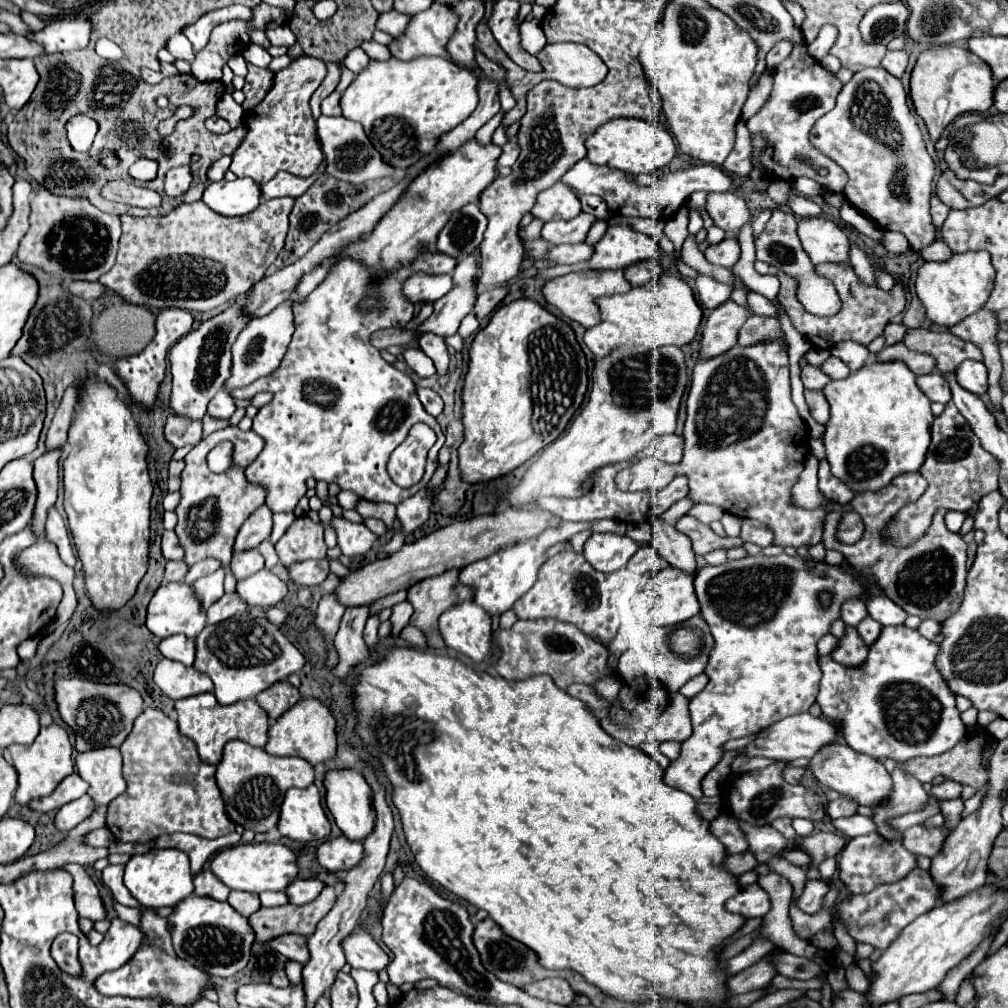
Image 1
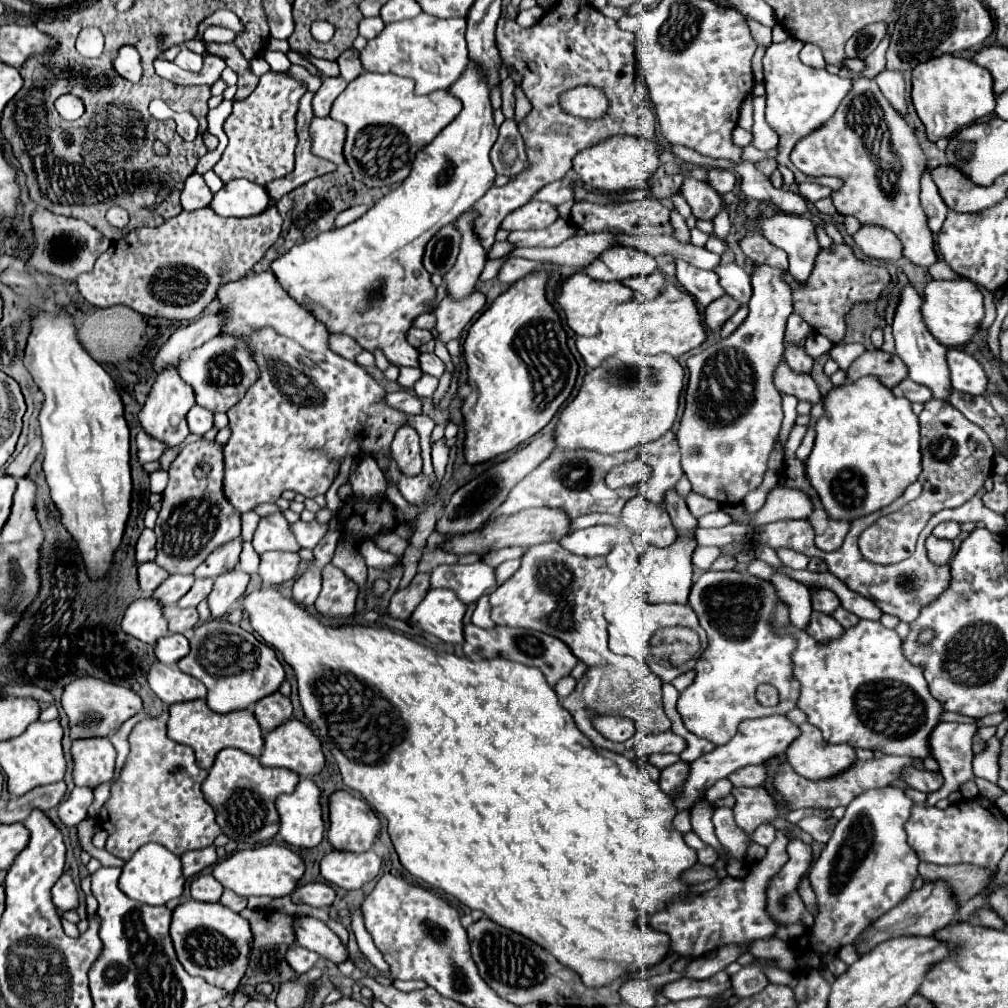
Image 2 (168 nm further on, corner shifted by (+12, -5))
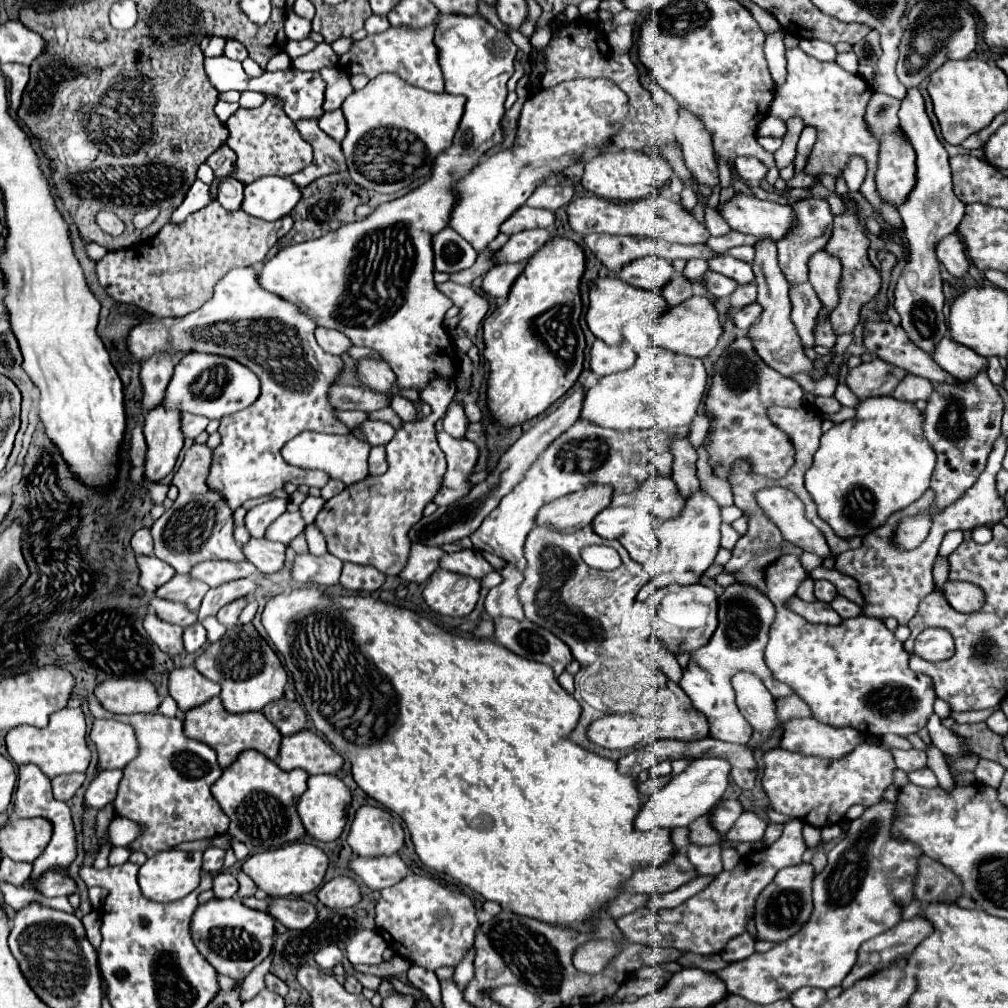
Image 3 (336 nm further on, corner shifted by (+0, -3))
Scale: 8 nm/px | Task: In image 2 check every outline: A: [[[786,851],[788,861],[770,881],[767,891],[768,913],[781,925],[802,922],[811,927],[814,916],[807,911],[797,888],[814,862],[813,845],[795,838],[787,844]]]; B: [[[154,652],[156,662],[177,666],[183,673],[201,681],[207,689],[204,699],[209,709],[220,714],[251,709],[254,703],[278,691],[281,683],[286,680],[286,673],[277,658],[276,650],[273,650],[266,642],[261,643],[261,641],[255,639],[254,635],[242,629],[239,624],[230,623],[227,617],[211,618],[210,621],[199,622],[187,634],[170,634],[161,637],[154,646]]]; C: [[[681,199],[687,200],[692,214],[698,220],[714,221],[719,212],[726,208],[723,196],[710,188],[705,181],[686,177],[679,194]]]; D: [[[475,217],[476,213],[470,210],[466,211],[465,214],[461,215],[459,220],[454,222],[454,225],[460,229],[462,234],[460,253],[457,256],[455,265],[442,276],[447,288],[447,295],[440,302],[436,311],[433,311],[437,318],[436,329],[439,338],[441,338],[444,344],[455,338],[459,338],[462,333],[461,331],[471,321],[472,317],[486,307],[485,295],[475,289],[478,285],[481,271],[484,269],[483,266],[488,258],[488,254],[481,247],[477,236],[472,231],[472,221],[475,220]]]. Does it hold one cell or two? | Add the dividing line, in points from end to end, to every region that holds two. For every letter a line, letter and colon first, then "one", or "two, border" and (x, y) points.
A: one
B: two, border (187, 634), (189, 649), (176, 665)
C: one
D: two, border (476, 292), (460, 300), (453, 300), (446, 296)

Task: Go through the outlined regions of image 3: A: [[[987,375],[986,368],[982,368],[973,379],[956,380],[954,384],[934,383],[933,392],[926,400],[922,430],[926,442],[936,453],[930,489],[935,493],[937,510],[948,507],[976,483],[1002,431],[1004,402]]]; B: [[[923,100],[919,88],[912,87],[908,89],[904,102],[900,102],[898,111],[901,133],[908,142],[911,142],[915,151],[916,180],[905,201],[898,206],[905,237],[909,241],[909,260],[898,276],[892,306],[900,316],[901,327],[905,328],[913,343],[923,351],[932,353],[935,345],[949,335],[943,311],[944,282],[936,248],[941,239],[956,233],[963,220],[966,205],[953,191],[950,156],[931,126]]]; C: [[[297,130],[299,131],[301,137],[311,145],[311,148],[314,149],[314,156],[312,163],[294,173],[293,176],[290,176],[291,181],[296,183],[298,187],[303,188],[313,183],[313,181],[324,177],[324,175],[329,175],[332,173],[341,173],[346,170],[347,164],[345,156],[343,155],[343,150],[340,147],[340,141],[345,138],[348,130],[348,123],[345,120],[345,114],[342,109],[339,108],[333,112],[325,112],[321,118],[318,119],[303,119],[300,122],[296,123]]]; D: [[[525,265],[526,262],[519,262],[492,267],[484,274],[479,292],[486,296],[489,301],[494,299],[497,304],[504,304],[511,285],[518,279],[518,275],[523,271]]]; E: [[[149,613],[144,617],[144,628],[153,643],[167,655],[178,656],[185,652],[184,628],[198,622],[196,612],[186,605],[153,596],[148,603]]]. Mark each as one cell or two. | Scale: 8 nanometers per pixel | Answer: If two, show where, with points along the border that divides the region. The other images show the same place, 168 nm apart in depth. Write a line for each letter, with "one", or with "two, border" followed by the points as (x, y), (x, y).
A: one
B: one
C: two, border (318, 120), (318, 126), (339, 142)
D: one
E: two, border (149, 613), (151, 612), (162, 620), (183, 628)

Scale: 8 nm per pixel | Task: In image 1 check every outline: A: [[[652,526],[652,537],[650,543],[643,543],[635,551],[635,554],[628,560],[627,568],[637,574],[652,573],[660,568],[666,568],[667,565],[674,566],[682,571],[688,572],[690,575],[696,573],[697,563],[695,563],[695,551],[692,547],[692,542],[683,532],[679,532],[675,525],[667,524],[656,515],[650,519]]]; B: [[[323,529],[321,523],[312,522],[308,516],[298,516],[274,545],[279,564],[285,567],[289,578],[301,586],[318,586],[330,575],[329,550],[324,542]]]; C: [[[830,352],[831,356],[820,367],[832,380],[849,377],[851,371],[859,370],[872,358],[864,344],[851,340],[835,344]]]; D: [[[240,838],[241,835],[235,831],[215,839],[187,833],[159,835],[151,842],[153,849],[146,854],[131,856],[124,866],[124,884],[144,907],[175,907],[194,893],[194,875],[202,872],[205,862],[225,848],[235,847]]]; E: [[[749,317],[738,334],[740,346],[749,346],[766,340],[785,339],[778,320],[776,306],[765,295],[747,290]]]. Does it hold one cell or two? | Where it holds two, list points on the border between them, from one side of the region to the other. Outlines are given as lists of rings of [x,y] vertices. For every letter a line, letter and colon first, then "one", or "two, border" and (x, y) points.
A: two, border (649, 543), (658, 553), (668, 564)
B: two, border (327, 556), (300, 559), (285, 568)
C: two, border (831, 355), (836, 355), (851, 370)
D: two, border (153, 848), (177, 847), (180, 849), (188, 858), (189, 871), (193, 875)
E: two, border (751, 312), (758, 315), (772, 315), (777, 318)

